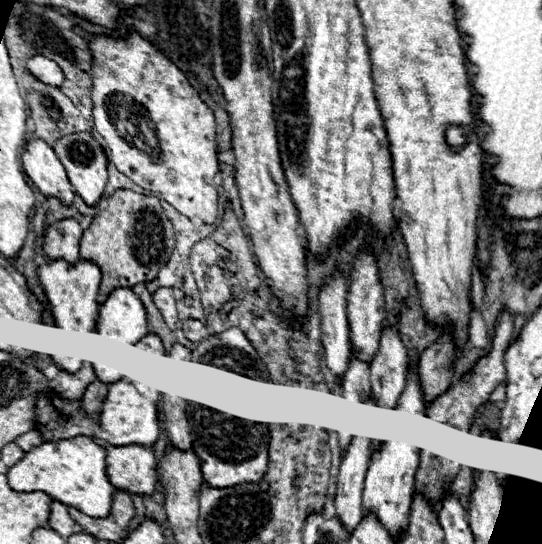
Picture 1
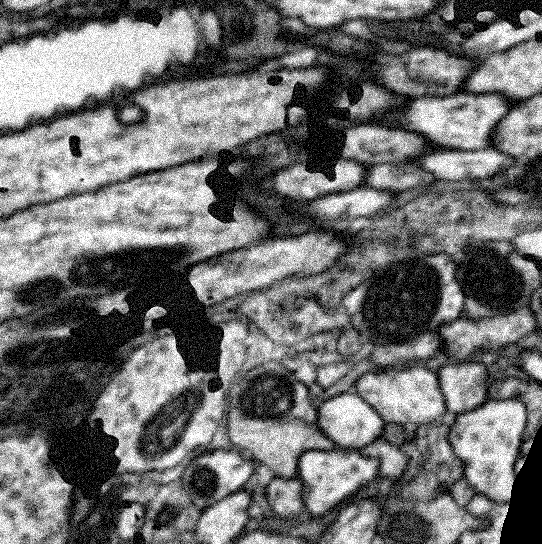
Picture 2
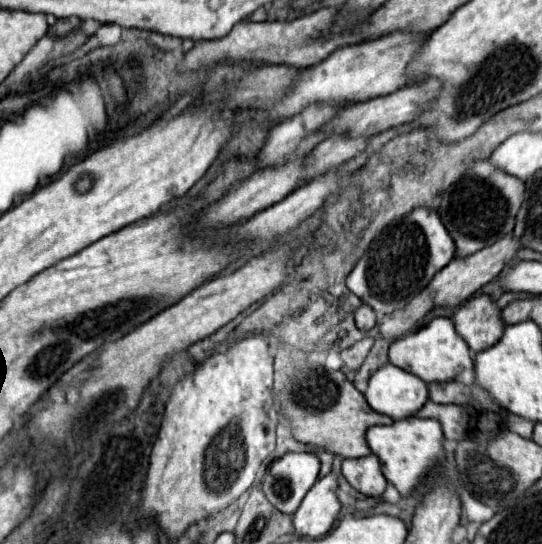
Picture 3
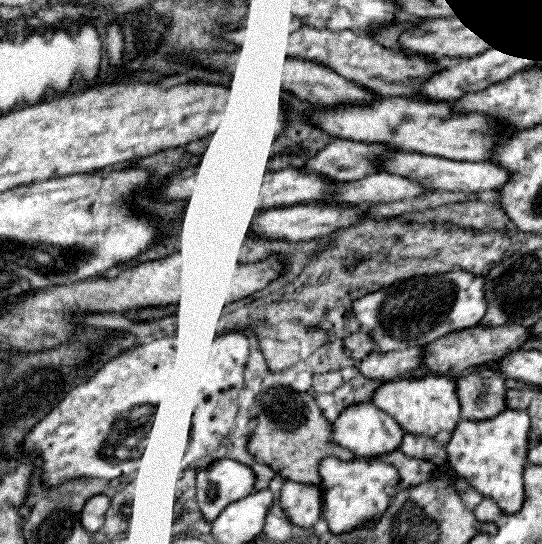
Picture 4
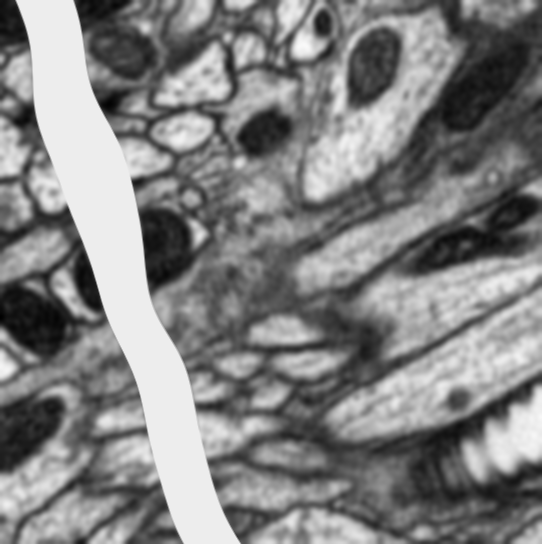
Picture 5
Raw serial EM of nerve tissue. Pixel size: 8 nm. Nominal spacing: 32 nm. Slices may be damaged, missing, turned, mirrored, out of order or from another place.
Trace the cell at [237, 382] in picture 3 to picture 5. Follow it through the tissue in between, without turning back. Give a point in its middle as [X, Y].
[366, 105]

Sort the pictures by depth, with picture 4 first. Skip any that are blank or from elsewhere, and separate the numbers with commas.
4, 5, 3, 1, 2

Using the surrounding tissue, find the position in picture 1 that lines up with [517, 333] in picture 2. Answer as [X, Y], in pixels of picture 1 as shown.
[178, 534]

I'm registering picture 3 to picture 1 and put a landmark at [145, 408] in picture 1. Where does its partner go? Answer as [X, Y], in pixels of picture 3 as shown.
[422, 341]

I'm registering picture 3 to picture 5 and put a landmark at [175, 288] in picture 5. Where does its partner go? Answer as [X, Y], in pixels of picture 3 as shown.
[387, 217]

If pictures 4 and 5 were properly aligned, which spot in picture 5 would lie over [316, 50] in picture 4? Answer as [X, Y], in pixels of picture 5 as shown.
[310, 485]

